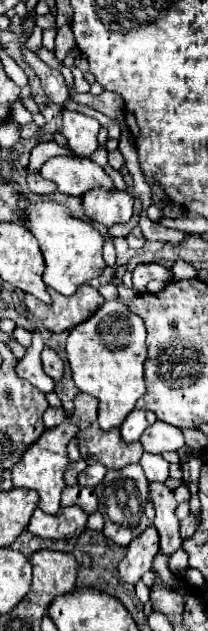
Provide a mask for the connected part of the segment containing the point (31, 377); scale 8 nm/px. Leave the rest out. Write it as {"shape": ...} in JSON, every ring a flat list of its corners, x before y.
{"shape":[[36,332,32,334,34,340,32,340,32,346,26,350,26,356,18,362,16,366,16,372,20,378,28,380,32,386,36,386,40,392,48,394,54,390,56,382,42,370,42,364,40,364,40,352,44,348,44,340,42,336]]}

